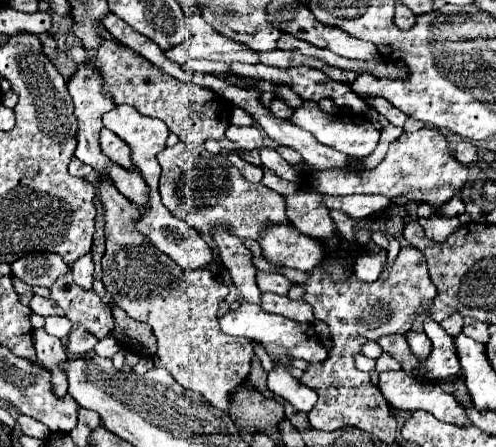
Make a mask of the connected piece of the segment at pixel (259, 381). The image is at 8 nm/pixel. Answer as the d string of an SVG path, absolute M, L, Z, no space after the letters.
M257 357L251 361L251 373L249 373L247 379L253 383L253 387L259 393L263 393L265 397L271 397L271 399L277 399L277 401L283 403L283 399L279 399L273 391L269 391L269 387L267 387L267 373L265 373L265 369L263 369L263 365L261 365L261 361Z

